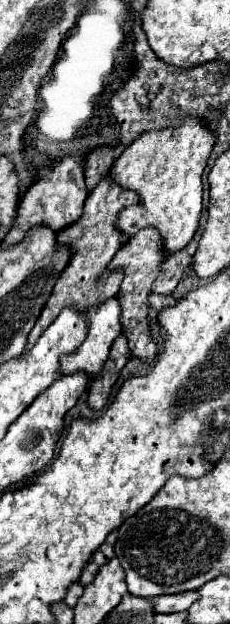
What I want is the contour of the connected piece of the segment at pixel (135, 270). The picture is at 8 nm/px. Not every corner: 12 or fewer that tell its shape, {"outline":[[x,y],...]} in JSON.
{"outline":[[140,230],[108,272],[124,272],[118,300],[130,354],[152,362],[148,296],[164,262],[158,232]]}

